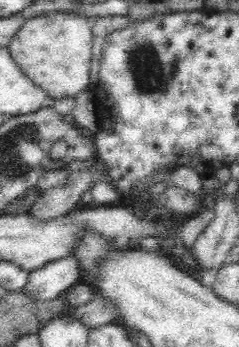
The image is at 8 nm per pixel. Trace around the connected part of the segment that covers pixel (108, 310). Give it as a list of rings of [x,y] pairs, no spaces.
[[[99,295],[87,304],[77,308],[67,308],[66,312],[69,318],[80,320],[89,330],[109,324],[119,316],[116,307]]]

